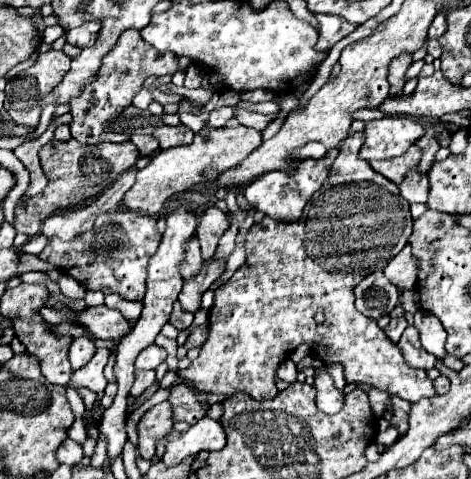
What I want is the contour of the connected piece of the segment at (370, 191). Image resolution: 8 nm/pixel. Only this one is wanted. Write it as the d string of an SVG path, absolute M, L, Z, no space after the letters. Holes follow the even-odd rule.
M355 133L341 143L341 151L331 165L331 175L323 183L321 191L313 197L321 197L321 205L311 209L311 217L305 215L305 221L275 221L265 217L261 223L253 225L247 235L247 263L241 265L235 275L215 291L215 303L209 311L209 339L201 347L201 353L191 365L177 375L183 381L193 383L197 389L233 395L247 393L257 401L265 401L277 395L275 371L279 363L289 359L297 345L307 343L311 353L317 355L325 365L341 363L347 383L365 383L391 395L399 395L409 403L417 403L423 397L433 397L435 387L423 369L413 369L405 363L399 347L383 333L375 319L365 317L355 309L353 289L365 275L381 271L389 259L393 259L405 245L411 235L411 213L409 203L401 199L399 187L389 183L383 175L371 169L367 161L359 159L363 143L363 133ZM317 311L323 311L325 321L317 323L313 317Z

